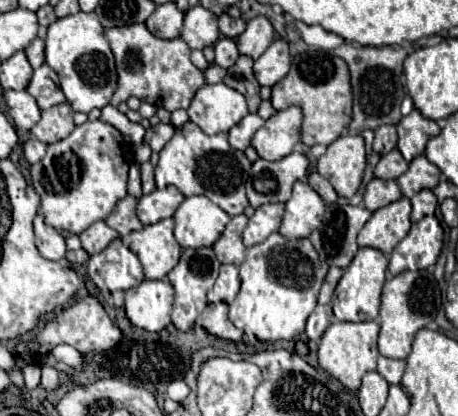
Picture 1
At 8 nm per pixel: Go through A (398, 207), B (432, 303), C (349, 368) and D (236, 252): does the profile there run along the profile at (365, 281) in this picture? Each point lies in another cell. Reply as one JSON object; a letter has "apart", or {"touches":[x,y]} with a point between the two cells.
{"A":{"touches":[375,249]},"B":{"touches":[380,297]},"C":{"touches":[356,321]},"D":"apart"}

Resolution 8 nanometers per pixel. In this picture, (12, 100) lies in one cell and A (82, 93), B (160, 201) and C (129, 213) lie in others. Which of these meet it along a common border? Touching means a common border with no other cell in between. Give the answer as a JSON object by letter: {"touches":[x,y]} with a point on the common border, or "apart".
{"A":"apart","B":"apart","C":"apart"}

